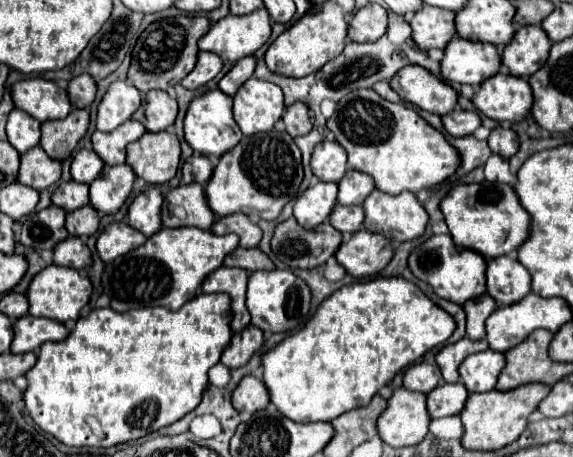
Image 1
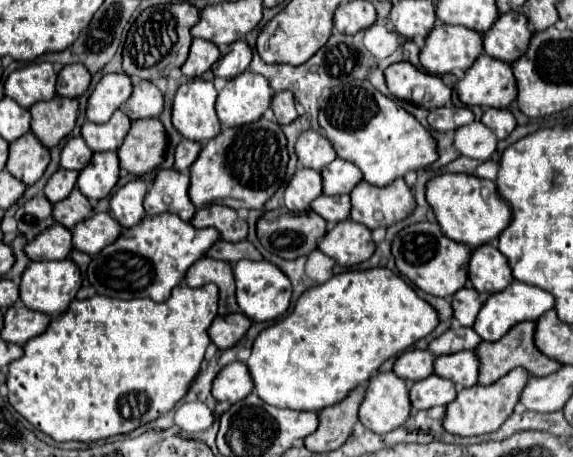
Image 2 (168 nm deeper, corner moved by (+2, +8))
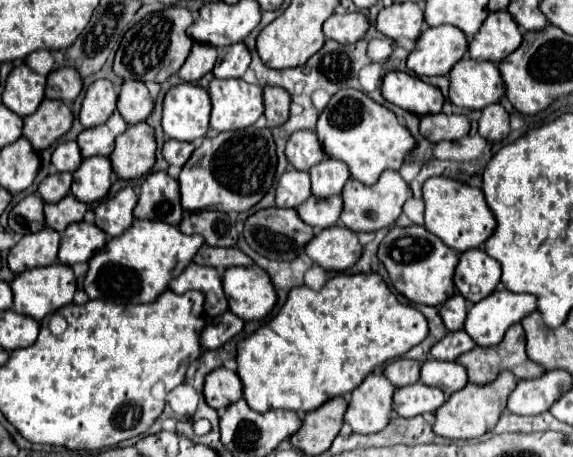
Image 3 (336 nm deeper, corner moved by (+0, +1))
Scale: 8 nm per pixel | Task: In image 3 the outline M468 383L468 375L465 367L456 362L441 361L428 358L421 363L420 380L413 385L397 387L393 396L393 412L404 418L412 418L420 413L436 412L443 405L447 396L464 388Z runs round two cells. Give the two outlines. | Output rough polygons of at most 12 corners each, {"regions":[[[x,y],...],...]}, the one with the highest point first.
{"regions":[[[428,358],[420,382],[446,396],[468,383],[465,367]],[[418,381],[396,388],[393,412],[412,418],[434,414],[447,396]]]}

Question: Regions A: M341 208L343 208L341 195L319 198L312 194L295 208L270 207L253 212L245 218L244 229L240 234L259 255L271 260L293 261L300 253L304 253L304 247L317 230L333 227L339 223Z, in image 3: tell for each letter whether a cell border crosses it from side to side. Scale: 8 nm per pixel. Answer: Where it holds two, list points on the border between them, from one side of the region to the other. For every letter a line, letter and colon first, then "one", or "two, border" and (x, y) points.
A: two, border (295, 208), (296, 213), (316, 230)

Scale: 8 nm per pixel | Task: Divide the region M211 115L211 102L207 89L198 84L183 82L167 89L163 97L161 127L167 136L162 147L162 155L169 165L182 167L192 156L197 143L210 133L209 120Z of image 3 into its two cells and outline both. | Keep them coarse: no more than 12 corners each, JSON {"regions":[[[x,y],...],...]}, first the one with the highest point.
{"regions":[[[183,82],[163,97],[169,139],[210,133],[207,89]],[[167,138],[162,155],[169,165],[182,167],[196,142]]]}

